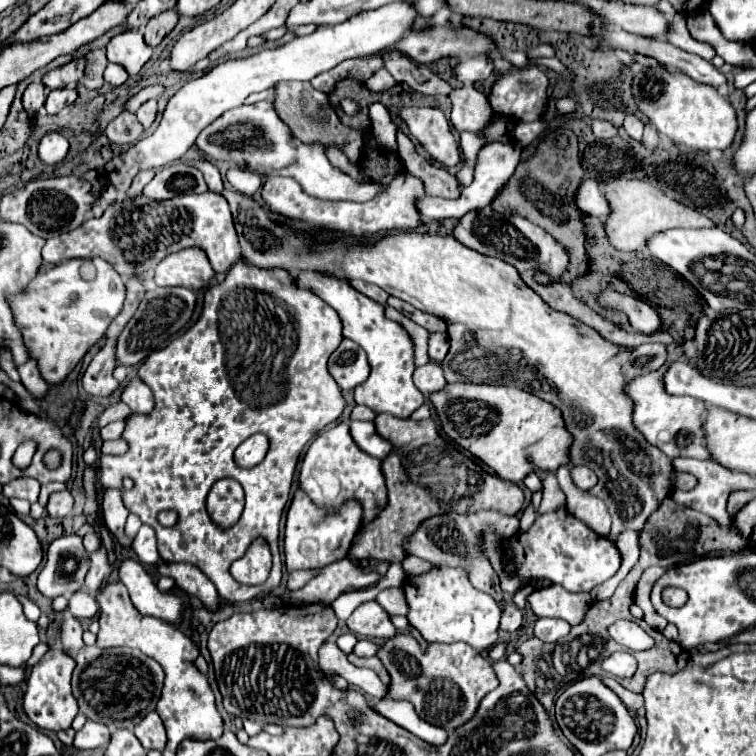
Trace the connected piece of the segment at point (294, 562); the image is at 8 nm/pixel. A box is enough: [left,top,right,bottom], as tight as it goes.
[284,491,362,571]

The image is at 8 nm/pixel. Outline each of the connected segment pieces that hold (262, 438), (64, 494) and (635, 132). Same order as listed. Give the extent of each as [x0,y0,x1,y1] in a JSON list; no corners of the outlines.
[[234,433,270,469],[46,489,74,517],[624,111,644,141]]

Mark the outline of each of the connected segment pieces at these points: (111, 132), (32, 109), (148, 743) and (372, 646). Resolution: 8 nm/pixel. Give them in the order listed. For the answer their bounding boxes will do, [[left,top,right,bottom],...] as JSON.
[[106,111,144,145],[22,83,44,115],[134,711,166,751],[354,639,380,657]]

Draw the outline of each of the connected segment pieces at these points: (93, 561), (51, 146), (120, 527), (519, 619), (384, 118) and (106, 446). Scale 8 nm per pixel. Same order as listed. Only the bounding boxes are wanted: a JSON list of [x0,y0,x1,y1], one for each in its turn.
[[86,547,112,593],[38,133,68,167],[102,489,130,547],[500,604,523,631],[368,103,396,151],[100,439,128,455]]

